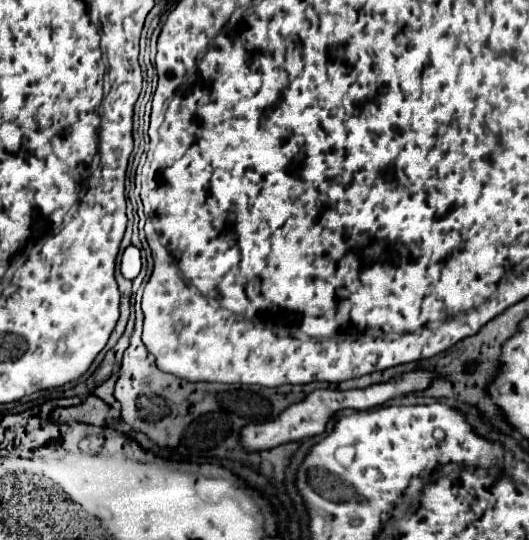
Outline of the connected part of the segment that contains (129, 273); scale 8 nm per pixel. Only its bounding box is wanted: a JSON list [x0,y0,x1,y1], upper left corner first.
[120,244,140,280]

